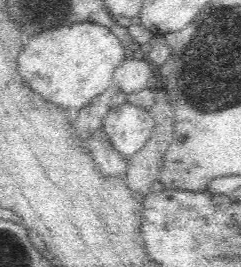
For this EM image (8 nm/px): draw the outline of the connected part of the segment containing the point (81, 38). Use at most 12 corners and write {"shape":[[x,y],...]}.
{"shape":[[98,23],[28,39],[18,71],[80,109],[115,87],[125,48]]}

